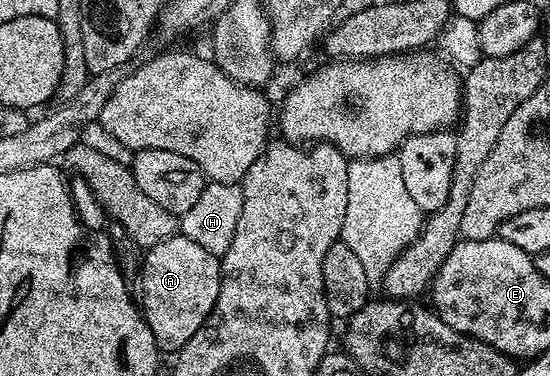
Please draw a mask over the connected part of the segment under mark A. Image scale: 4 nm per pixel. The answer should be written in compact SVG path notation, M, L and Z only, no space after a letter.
M174 235L147 250L141 262L139 305L162 354L180 353L187 339L191 339L191 335L203 327L215 307L215 299L219 299L220 286L219 258L211 255L211 251L203 251L199 243L191 243L191 239Z

